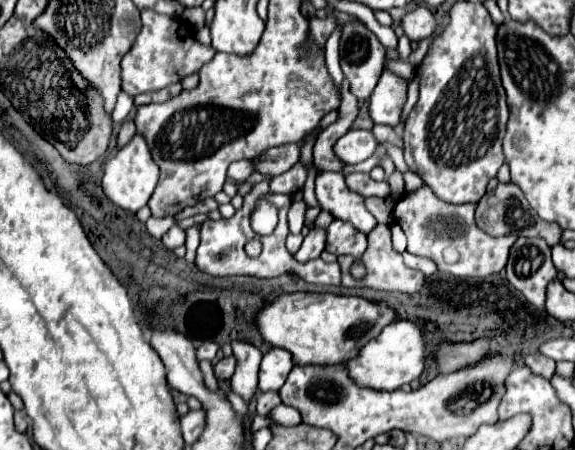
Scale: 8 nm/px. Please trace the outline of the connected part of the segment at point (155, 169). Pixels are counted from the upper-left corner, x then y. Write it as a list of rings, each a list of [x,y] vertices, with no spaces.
[[[135,134],[133,140],[125,148],[121,148],[113,160],[107,162],[101,186],[103,186],[105,196],[115,206],[129,210],[129,212],[137,212],[139,208],[147,206],[147,202],[149,202],[149,198],[157,186],[157,180],[159,180],[159,166],[149,156],[149,148],[147,148],[143,136]]]

